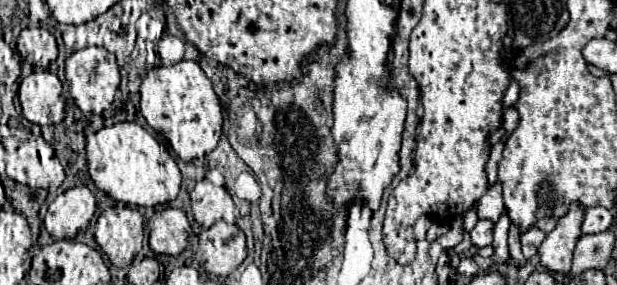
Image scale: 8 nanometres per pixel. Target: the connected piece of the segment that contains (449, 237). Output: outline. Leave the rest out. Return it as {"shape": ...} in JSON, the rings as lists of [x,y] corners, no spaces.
{"shape":[[[466,214],[458,216],[458,218],[452,222],[450,230],[448,230],[446,234],[442,234],[442,236],[436,240],[436,242],[442,246],[442,250],[450,250],[450,248],[454,248],[456,244],[462,242],[462,224],[464,224],[464,216],[466,216]]]}

